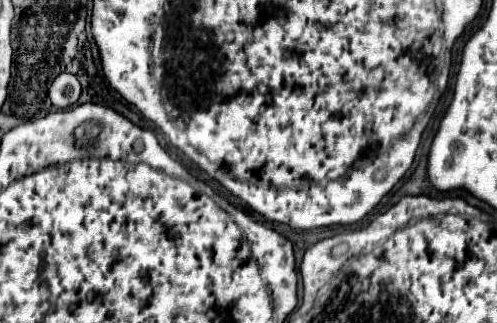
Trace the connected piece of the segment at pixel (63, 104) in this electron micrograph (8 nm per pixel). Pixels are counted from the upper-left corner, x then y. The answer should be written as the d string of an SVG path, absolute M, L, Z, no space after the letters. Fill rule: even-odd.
M61 73L49 87L49 99L57 109L67 109L77 103L81 95L79 79L71 73Z

